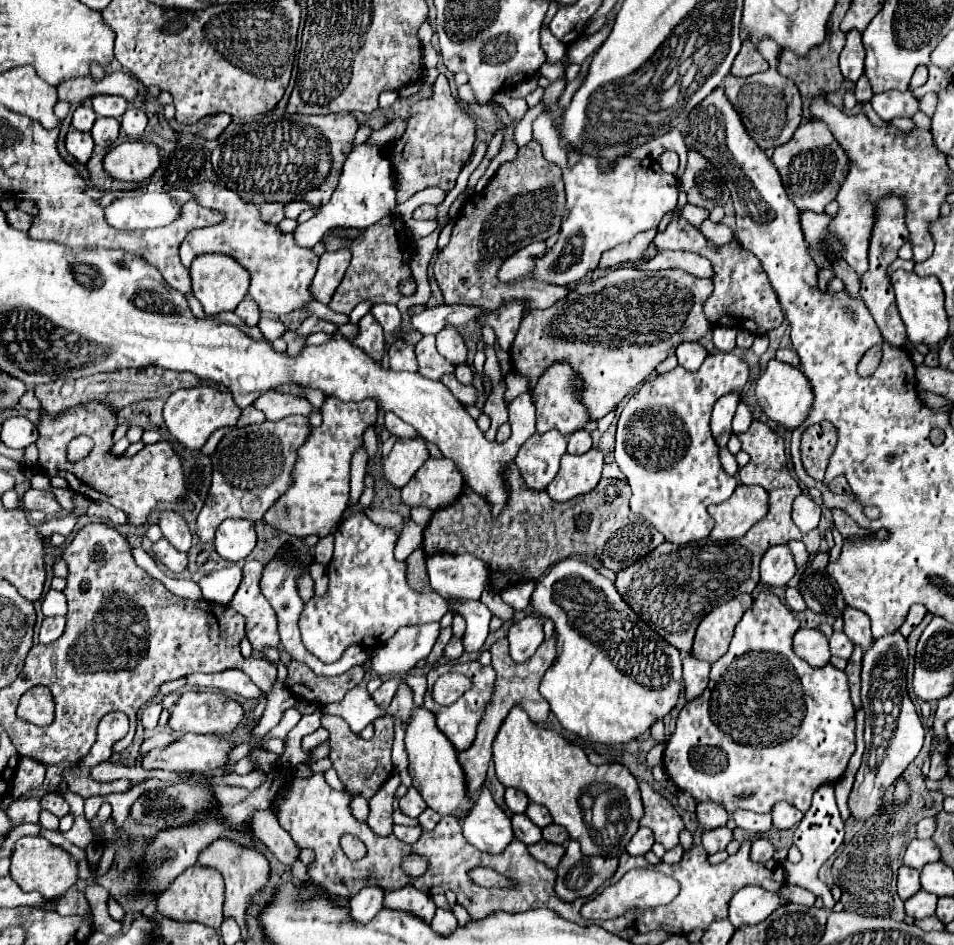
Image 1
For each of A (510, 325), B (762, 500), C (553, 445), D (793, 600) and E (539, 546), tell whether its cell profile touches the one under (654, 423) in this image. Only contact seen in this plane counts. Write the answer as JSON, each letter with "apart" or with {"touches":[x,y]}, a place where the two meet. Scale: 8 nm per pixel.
{"A":"apart","B":{"touches":[716,504]},"C":"apart","D":"apart","E":{"touches":[642,516]}}

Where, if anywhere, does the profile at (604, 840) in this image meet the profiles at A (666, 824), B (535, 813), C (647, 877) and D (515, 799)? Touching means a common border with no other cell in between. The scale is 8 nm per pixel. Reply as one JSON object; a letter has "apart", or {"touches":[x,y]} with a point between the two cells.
{"A":{"touches":[642,803]},"B":{"touches":[544,807]},"C":"apart","D":{"touches":[520,791]}}

